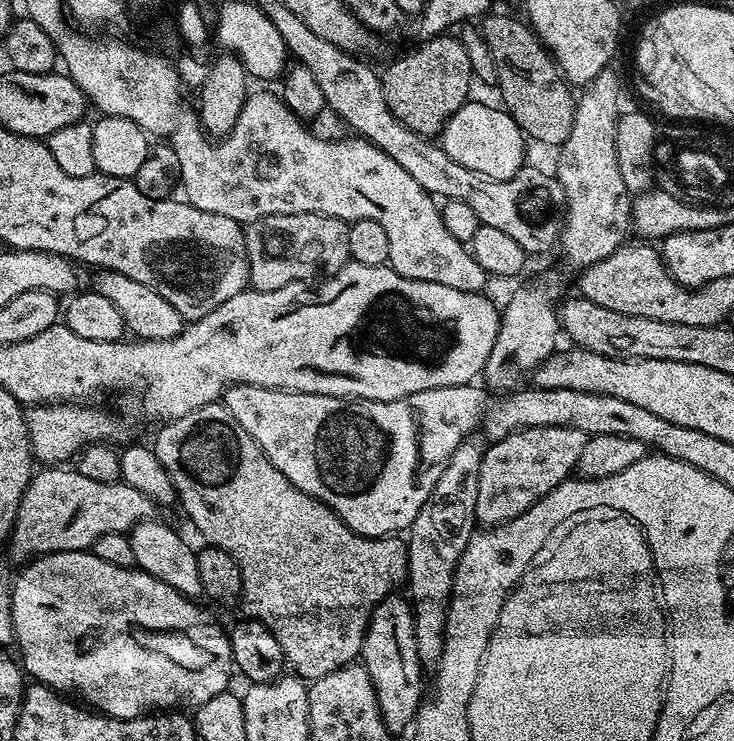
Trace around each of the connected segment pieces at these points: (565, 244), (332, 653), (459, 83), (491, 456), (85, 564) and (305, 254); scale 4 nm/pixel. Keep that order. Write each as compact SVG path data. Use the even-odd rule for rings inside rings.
M612 66L602 69L600 73L598 74L598 78L594 78L593 80L591 80L589 84L583 85L581 92L584 92L584 93L582 94L579 93L579 96L576 102L576 113L574 114L574 126L570 130L570 138L566 138L566 142L562 145L559 145L558 152L560 152L560 157L558 157L556 160L556 168L554 167L554 175L556 179L559 180L560 185L562 186L562 190L564 191L564 202L566 205L566 211L564 213L564 226L563 228L560 229L560 243L558 245L558 248L559 248L559 251L561 250L564 251L565 262L568 263L570 267L576 268L575 270L583 270L590 267L590 265L592 264L597 264L598 262L602 262L602 258L606 258L610 254L614 254L617 250L619 250L620 247L622 247L622 245L625 243L625 241L629 239L628 228L630 232L630 225L633 223L632 206L633 206L634 200L633 200L633 197L630 195L630 193L628 193L628 191L626 190L626 182L622 182L622 170L618 170L618 154L616 153L616 131L618 130L618 122L620 121L620 118L622 115L622 107L620 108L620 76L618 73L615 72L614 69L615 67L612 67Z
M223 403L202 406L161 428L154 451L172 478L179 505L200 531L201 541L226 551L241 570L238 600L244 603L243 615L272 631L282 646L287 667L305 682L353 663L360 655L374 610L408 579L407 543L396 534L363 536L350 530L330 506L291 484Z
M455 35L436 36L432 40L426 40L417 45L413 52L406 53L401 60L396 60L388 69L383 69L384 93L394 118L398 118L410 130L432 138L443 132L444 124L461 106L469 103L468 91L471 90L472 84L474 85L474 77L470 58L467 57L466 50Z
M562 426L520 428L506 438L489 443L484 449L478 474L477 521L484 526L505 524L530 510L550 490L577 471L577 464L589 435Z
M90 550L83 552L49 552L46 556L37 556L31 562L25 563L20 572L20 577L15 577L10 588L12 598L12 630L15 643L20 643L20 652L24 655L22 668L35 683L45 684L61 694L77 692L85 696L97 712L106 716L129 720L135 716L155 713L157 710L195 710L202 702L210 702L214 694L222 694L229 691L228 684L234 677L234 665L232 663L232 647L228 641L229 633L223 628L206 609L191 596L183 596L174 586L166 586L158 578L141 572L139 568L123 568L112 566L110 562L102 562Z
M274 214L247 225L248 282L257 292L333 276L350 260L349 221L326 214Z

